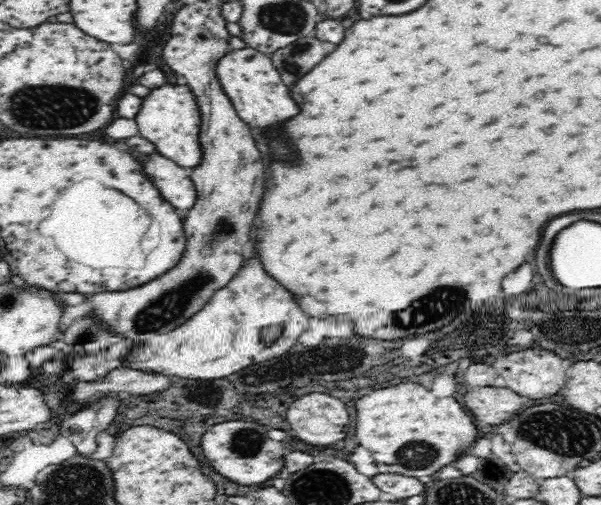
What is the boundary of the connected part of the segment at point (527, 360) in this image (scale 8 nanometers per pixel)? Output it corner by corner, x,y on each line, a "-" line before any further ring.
542,348
506,354
500,360
496,360
494,366
496,366
498,374
506,380
506,388
518,392
520,396
528,396
534,400
556,394
560,388
564,388
564,382
566,382
566,370
562,366
562,358
558,358
554,352
542,350

